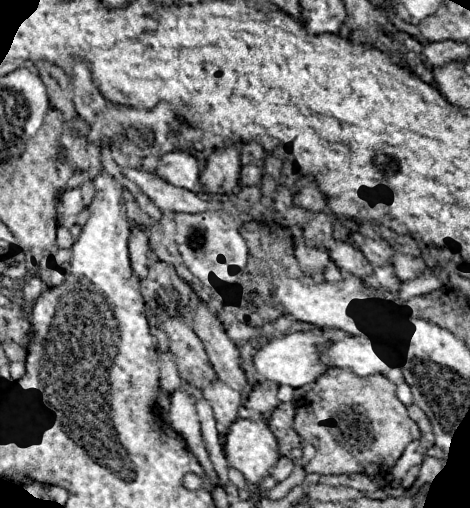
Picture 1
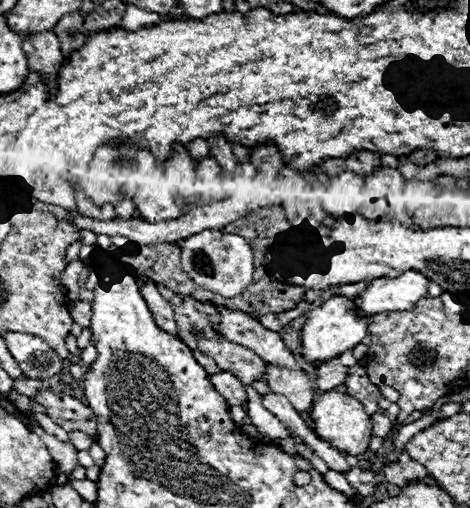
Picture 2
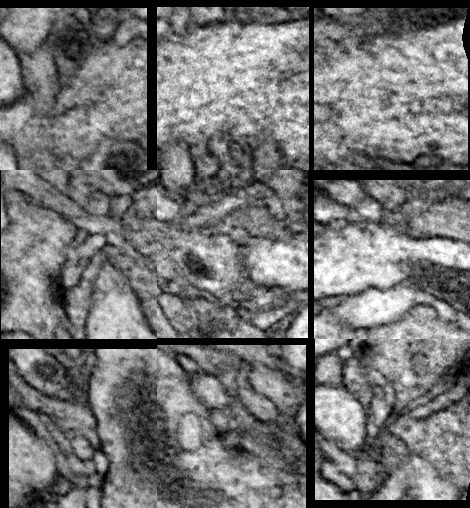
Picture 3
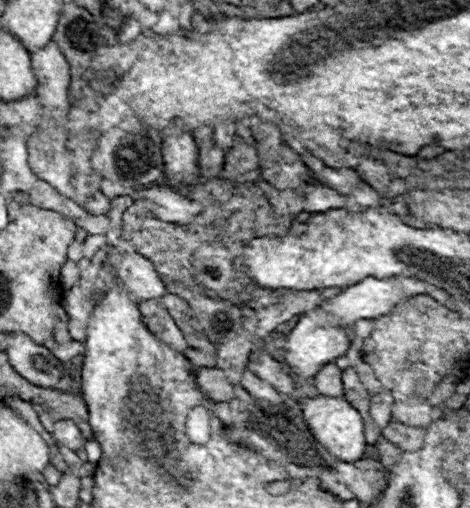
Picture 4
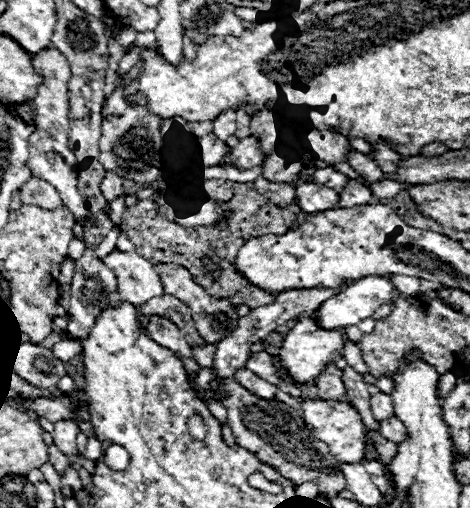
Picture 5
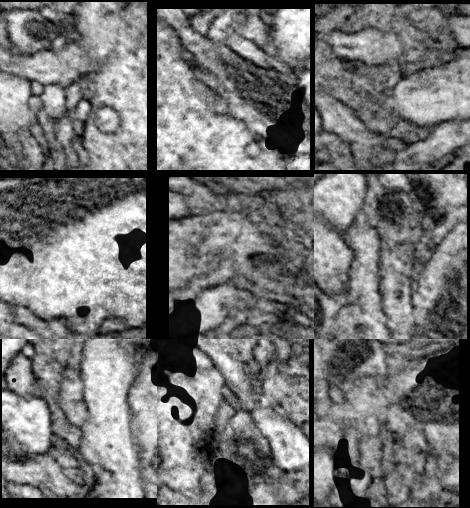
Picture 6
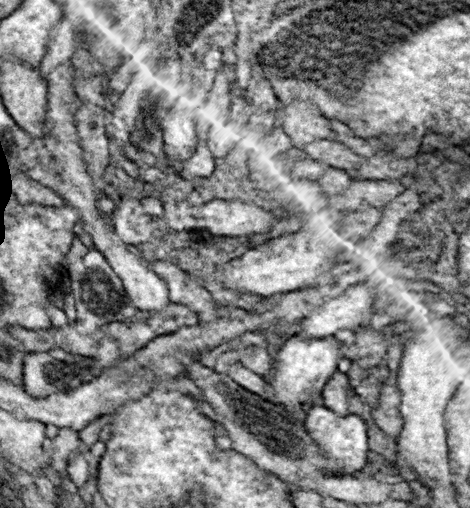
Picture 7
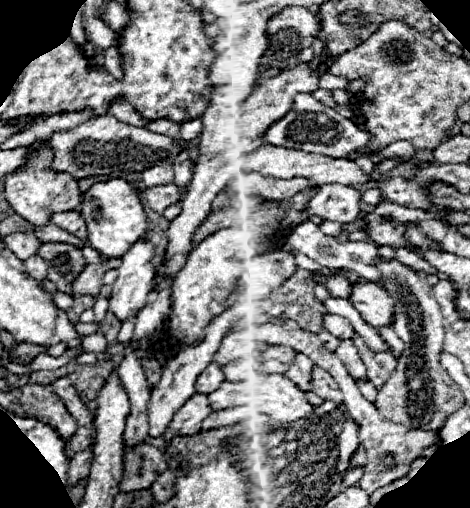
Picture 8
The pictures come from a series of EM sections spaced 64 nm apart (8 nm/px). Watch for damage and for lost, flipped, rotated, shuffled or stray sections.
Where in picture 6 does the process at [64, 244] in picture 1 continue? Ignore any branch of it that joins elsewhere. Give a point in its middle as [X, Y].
[247, 460]

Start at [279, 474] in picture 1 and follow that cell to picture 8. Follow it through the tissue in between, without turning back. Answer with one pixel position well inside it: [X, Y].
[35, 266]

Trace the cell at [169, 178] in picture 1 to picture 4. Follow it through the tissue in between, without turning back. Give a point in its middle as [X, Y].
[170, 208]

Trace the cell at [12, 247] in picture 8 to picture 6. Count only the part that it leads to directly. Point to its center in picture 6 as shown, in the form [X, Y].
[76, 412]

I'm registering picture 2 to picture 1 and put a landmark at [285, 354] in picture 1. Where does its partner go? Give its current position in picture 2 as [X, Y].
[330, 322]

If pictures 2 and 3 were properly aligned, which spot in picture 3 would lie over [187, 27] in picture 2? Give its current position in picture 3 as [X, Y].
[188, 34]

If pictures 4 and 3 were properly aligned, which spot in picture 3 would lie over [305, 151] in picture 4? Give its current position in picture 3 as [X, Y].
[301, 157]

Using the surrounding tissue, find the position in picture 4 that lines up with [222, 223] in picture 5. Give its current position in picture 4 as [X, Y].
[222, 223]

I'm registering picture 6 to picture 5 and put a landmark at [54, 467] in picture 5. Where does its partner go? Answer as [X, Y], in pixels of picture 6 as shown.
[44, 130]

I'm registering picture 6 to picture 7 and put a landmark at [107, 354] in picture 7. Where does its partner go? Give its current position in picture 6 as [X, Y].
[92, 12]

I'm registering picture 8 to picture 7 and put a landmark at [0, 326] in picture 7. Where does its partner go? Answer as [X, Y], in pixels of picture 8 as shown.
[364, 35]

